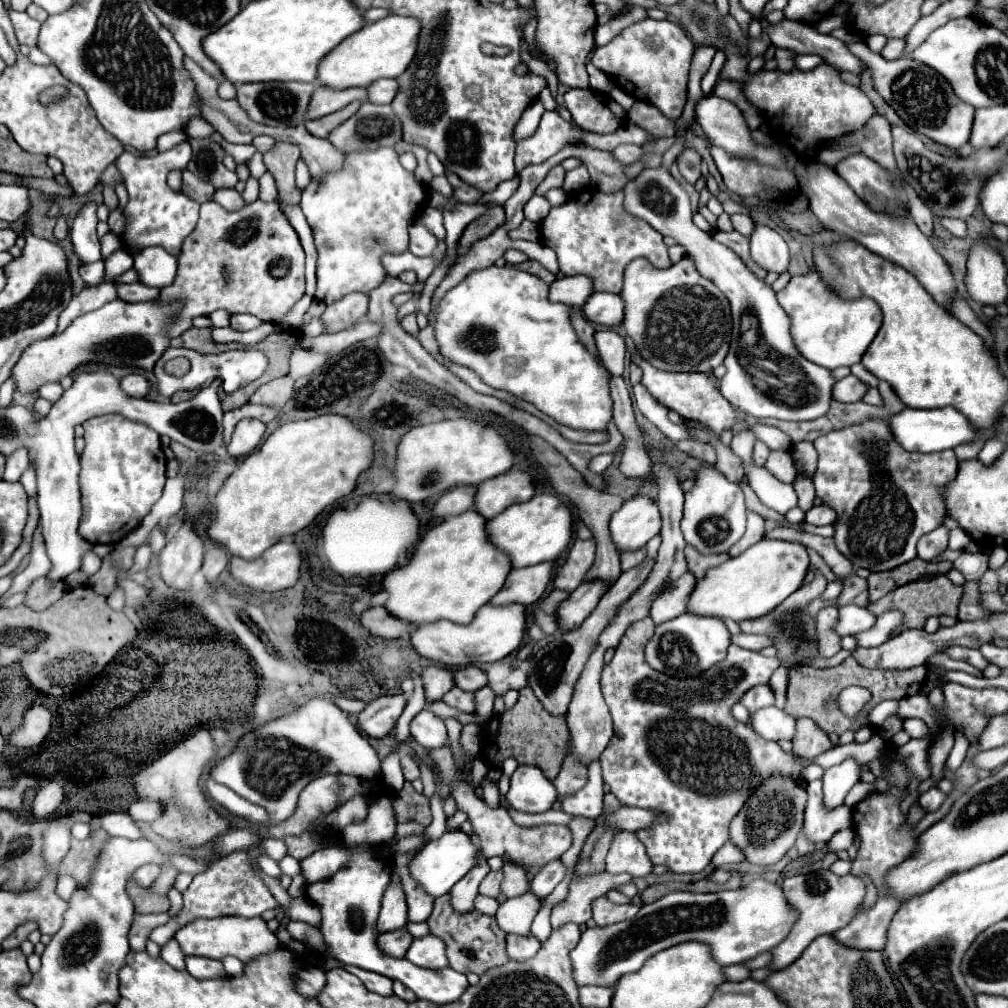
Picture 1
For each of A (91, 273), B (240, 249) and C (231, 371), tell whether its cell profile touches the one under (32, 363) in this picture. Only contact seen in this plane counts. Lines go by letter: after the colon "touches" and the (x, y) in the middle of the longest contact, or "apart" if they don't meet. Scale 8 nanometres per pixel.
A: apart
B: touches (171, 317)
C: touches (160, 356)

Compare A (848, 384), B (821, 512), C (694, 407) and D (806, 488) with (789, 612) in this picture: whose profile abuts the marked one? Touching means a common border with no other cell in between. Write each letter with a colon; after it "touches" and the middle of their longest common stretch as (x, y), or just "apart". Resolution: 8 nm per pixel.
A: apart
B: apart
C: apart
D: apart

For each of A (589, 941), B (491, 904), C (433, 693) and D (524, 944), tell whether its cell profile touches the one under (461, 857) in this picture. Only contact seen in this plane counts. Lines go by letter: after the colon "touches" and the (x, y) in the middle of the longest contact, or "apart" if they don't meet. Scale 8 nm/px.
A: apart
B: apart
C: apart
D: apart

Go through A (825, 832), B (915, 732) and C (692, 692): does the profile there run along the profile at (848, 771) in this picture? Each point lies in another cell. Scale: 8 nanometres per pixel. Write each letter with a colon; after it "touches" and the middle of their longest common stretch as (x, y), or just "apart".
A: touches (822, 799)
B: apart
C: touches (843, 761)

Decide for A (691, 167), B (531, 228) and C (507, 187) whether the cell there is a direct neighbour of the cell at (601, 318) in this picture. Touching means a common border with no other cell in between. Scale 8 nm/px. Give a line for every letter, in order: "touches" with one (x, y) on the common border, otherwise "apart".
A: apart
B: apart
C: apart

